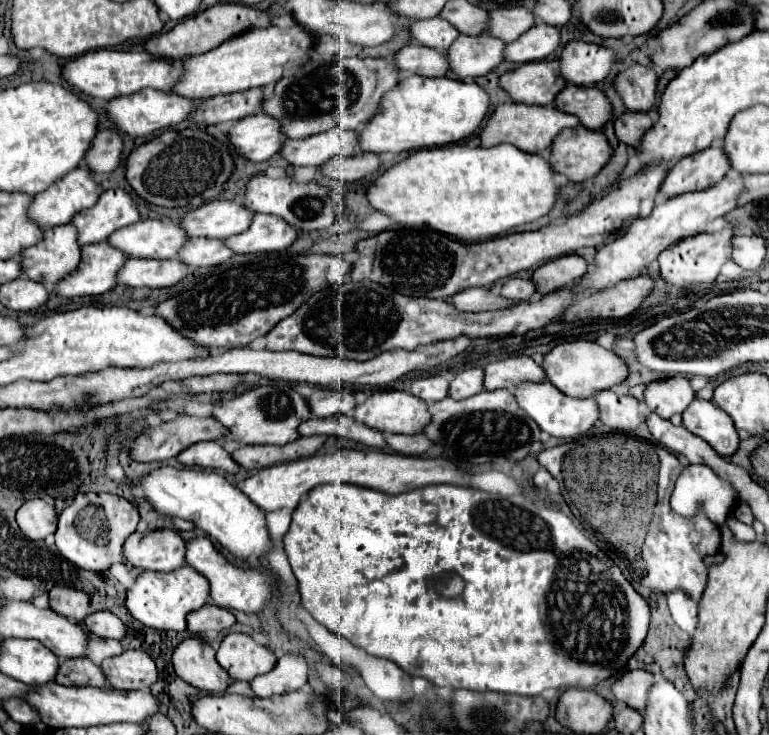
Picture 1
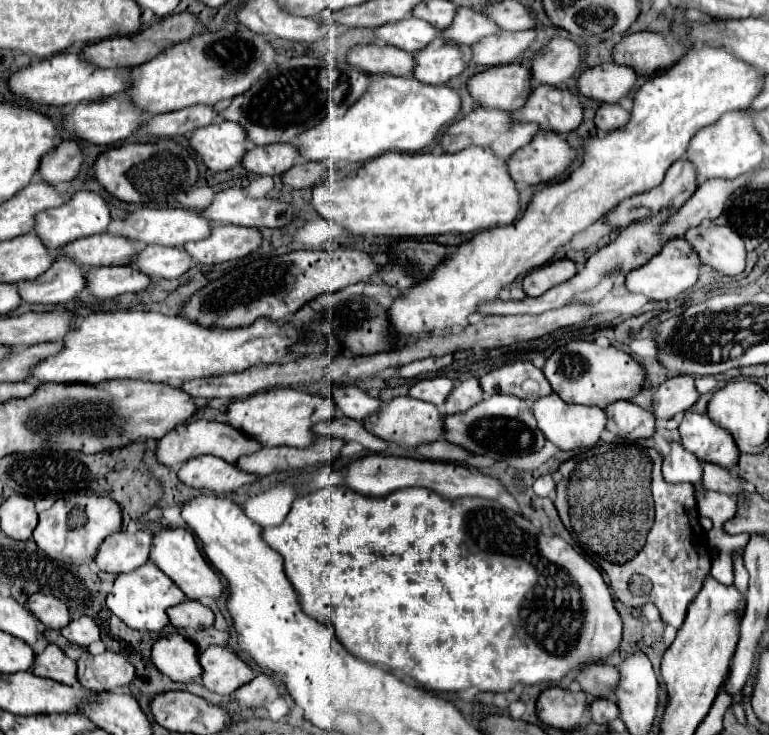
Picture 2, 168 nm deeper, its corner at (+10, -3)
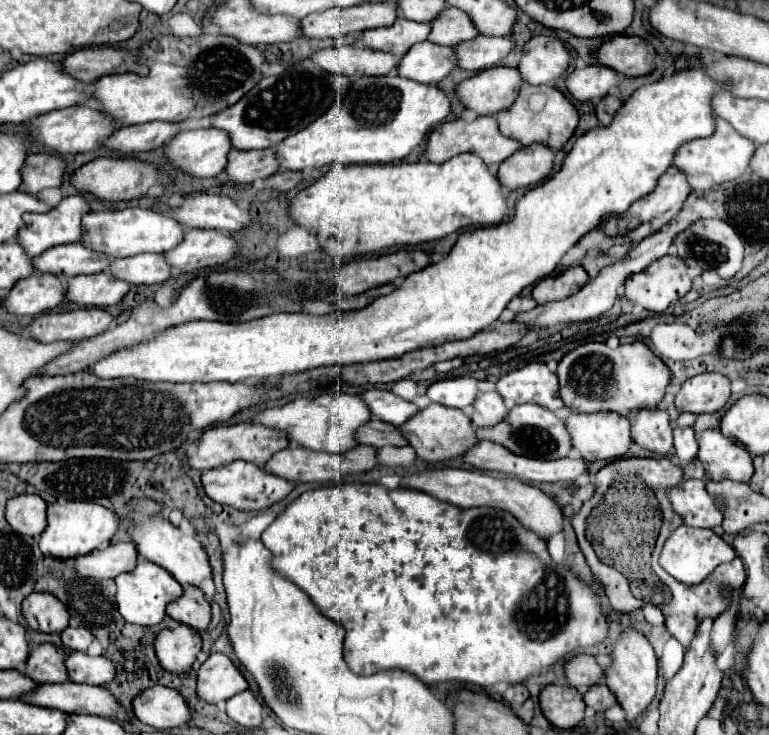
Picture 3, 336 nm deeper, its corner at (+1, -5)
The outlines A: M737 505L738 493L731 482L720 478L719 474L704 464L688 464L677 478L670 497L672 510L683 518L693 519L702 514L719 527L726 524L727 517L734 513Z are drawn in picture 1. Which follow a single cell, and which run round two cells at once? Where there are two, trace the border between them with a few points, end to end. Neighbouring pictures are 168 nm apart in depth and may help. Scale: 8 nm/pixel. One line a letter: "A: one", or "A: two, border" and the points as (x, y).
A: one

